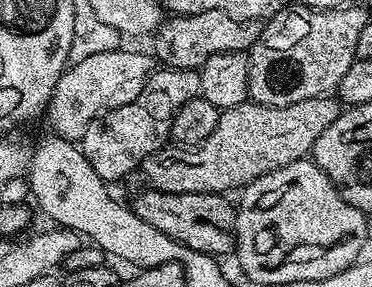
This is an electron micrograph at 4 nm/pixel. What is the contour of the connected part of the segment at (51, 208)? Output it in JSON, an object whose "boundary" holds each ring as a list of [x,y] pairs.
{"boundary":[[[49,136],[32,150],[28,179],[38,197],[36,206],[51,218],[58,228],[75,230],[83,239],[102,249],[103,255],[119,258],[133,268],[151,270],[160,264],[182,262],[184,247],[172,236],[152,228],[140,216],[136,216],[129,205],[117,202],[110,195],[111,187],[88,164],[81,149],[69,138]]]}

